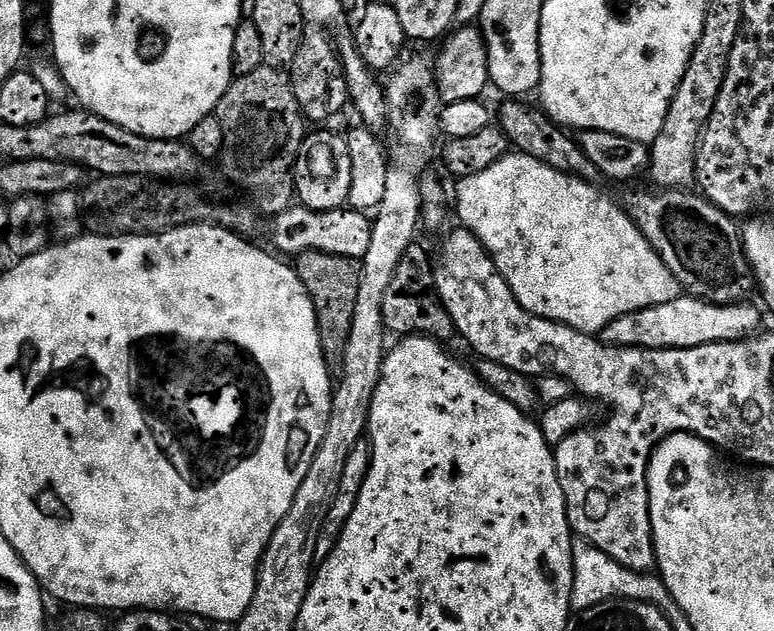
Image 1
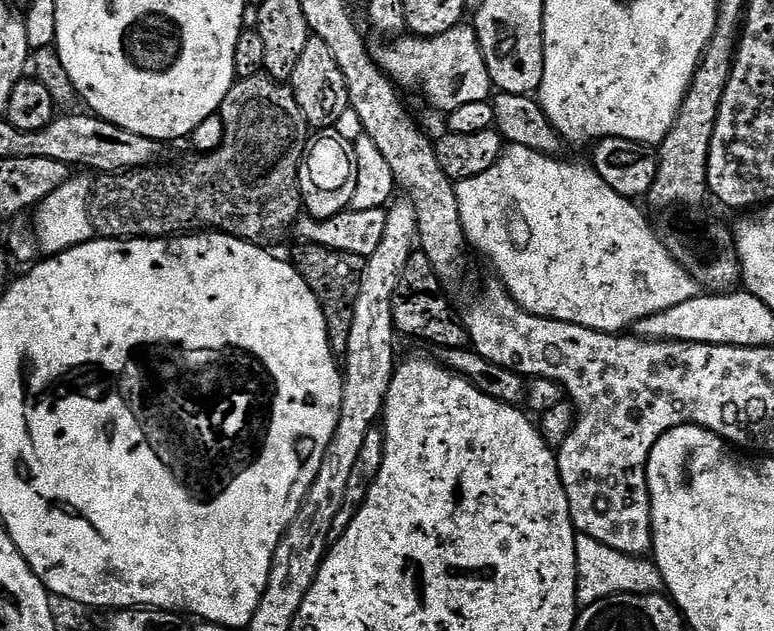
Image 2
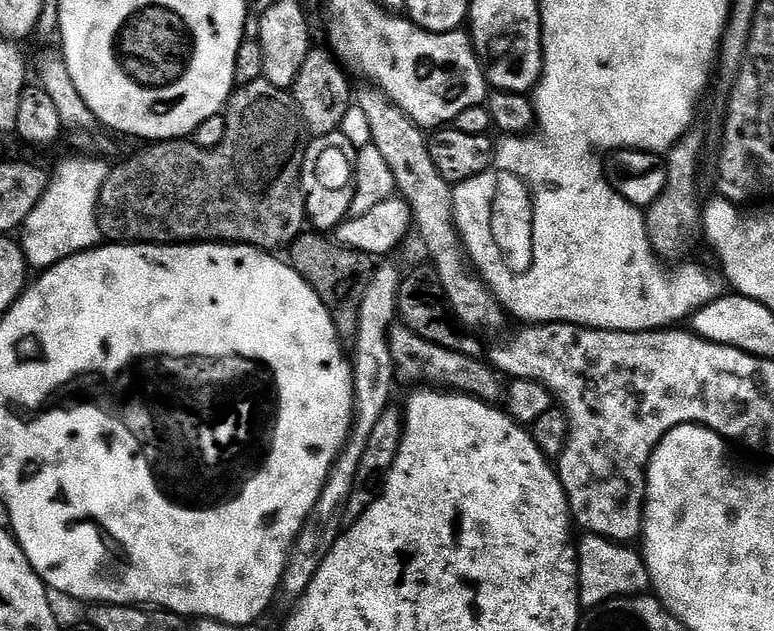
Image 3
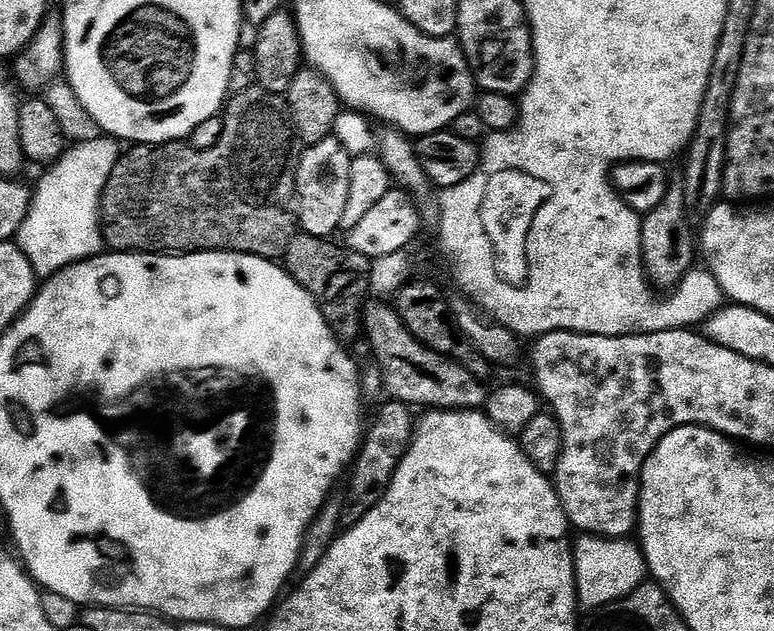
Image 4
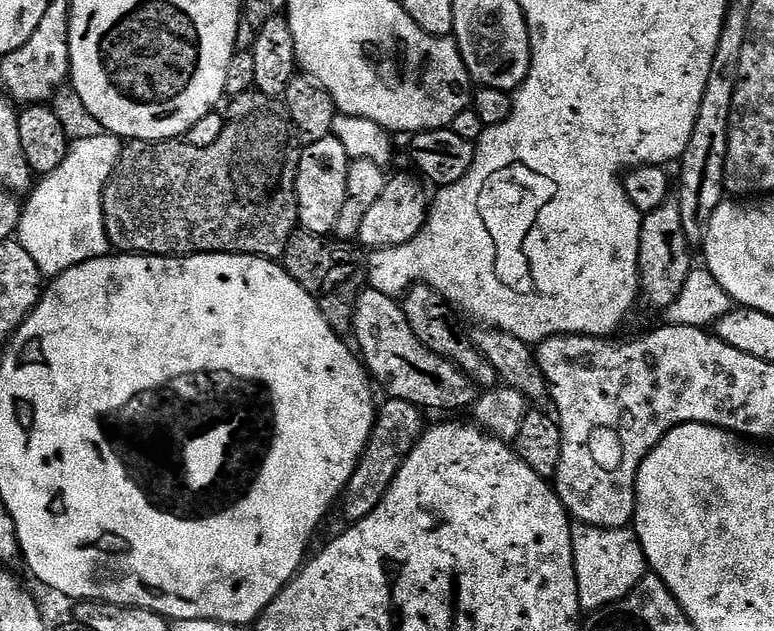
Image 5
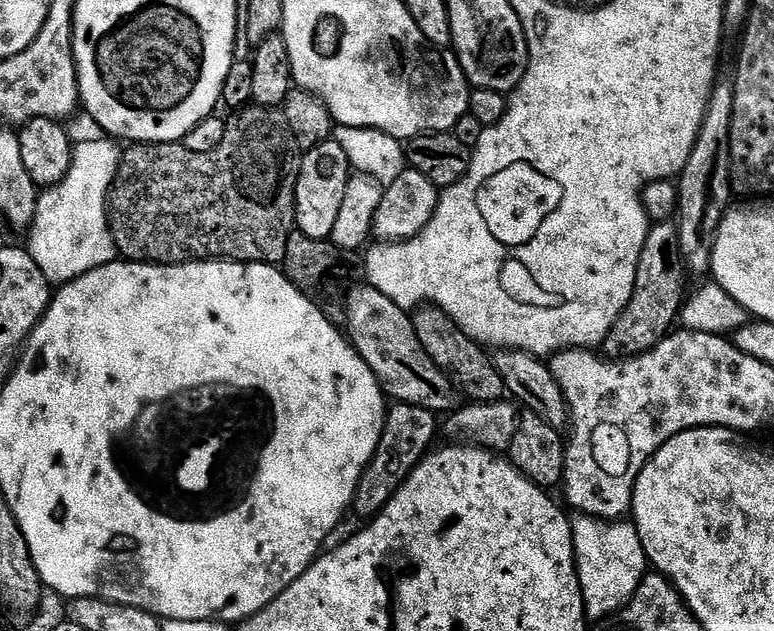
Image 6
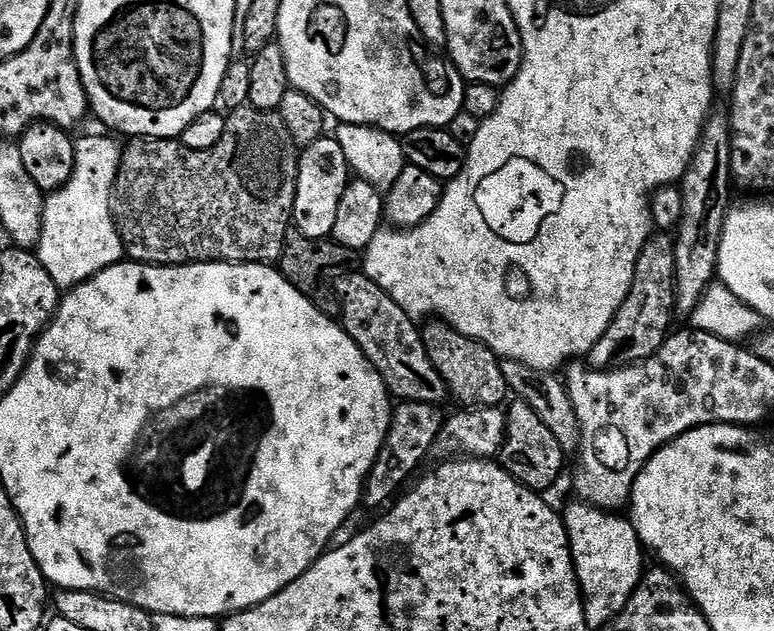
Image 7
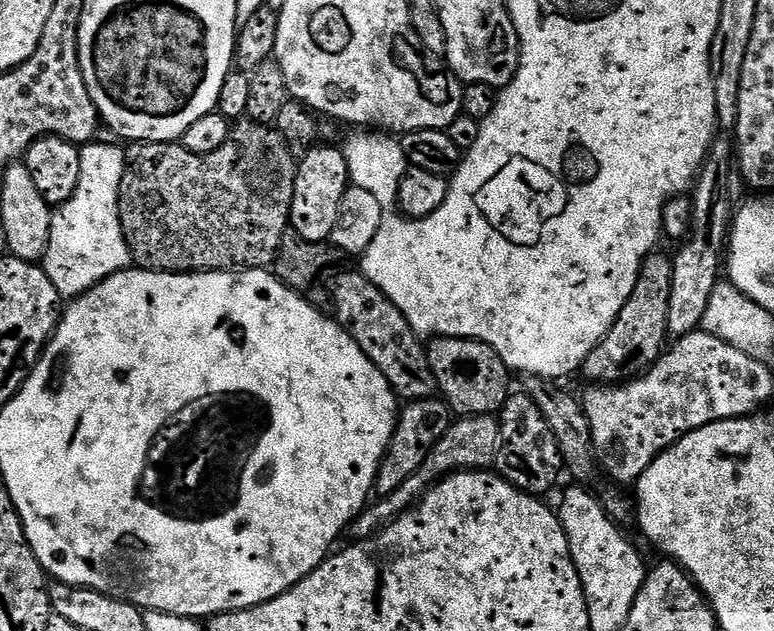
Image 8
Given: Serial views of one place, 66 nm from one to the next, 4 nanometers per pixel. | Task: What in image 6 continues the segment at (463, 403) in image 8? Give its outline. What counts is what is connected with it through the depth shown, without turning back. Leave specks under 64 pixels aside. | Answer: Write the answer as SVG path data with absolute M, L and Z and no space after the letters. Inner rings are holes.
M428 302L417 312L411 313L414 334L418 334L418 342L434 358L438 367L443 368L449 376L453 377L465 393L472 395L471 399L476 402L485 400L499 400L505 395L504 380L498 374L493 357L483 352L477 341L472 340L455 324L443 308Z

